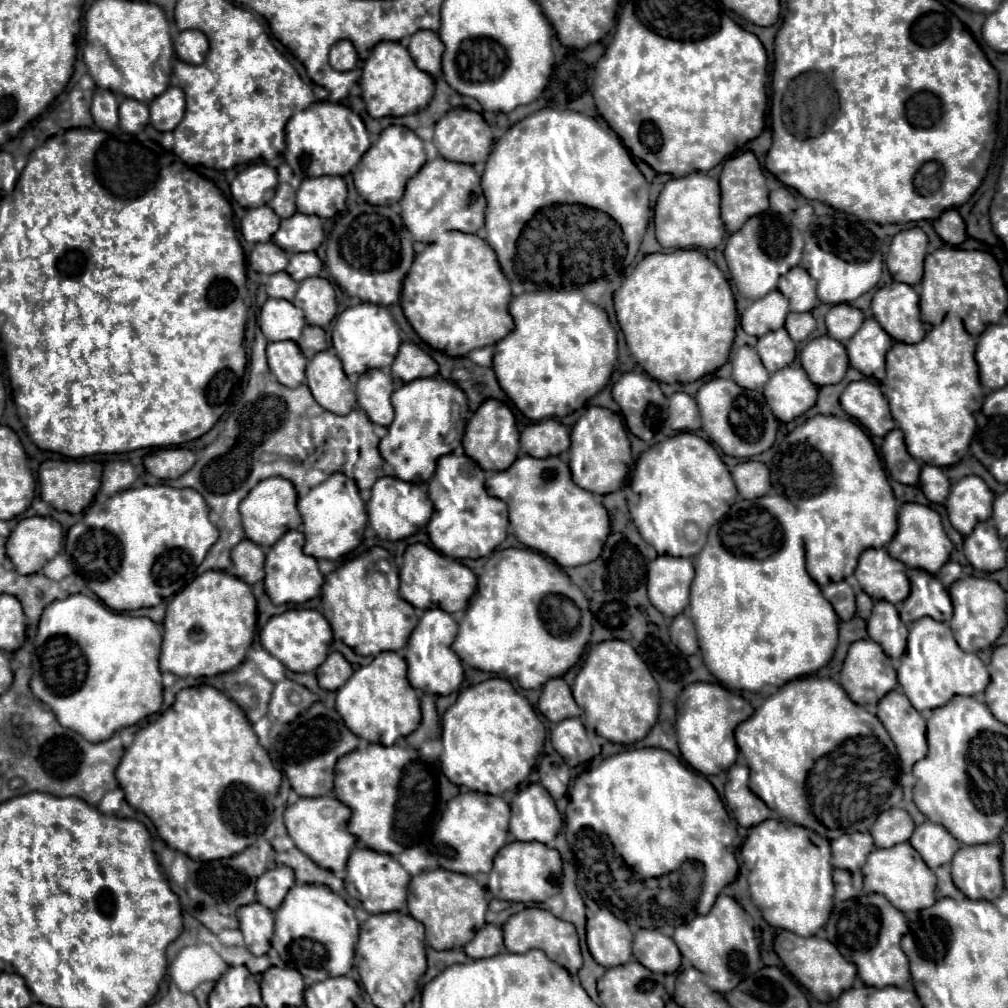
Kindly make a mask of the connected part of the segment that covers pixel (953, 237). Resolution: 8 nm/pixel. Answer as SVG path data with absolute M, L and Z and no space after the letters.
M946 210L940 218L936 218L934 230L944 242L948 242L952 246L958 246L966 240L966 226L956 210Z

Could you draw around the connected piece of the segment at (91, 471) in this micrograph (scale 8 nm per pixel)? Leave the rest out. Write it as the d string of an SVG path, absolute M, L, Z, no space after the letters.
M46 460L40 464L38 480L40 480L40 496L52 508L60 512L78 514L82 512L94 498L100 488L100 472L102 464L84 462L84 460Z

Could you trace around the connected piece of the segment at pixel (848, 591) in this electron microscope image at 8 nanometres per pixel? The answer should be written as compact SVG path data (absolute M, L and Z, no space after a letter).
M832 582L826 588L822 588L822 594L826 600L832 604L840 620L850 620L856 614L856 604L854 604L854 590L848 582Z

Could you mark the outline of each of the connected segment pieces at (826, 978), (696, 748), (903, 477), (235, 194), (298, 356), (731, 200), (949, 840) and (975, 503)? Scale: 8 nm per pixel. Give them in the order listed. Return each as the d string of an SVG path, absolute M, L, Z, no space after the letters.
M782 930L774 940L774 950L780 960L784 962L786 970L820 1002L836 1000L844 990L852 988L856 978L856 966L846 962L844 956L840 956L838 948L830 940L822 940L816 936L802 938L794 932Z
M694 682L688 684L676 702L676 736L682 758L700 774L720 774L728 770L738 756L734 728L750 718L754 708L742 696L732 694L720 684Z
M892 430L888 432L888 436L884 436L884 444L882 444L882 458L884 464L890 472L890 476L900 482L900 484L908 484L908 486L916 486L918 484L918 474L920 474L920 462L914 460L904 444L904 434L902 430Z
M266 164L246 166L230 184L232 198L242 208L258 208L260 204L268 204L276 192L278 180L276 170Z
M270 342L266 348L268 366L272 374L278 378L280 384L294 388L300 384L308 386L306 380L306 366L310 360L304 358L300 348L296 348L296 342Z
M744 152L744 154L738 154L730 160L726 160L722 174L720 174L720 196L722 196L722 202L720 202L722 222L730 234L740 230L742 224L746 222L746 218L752 218L752 216L768 210L766 178L752 152Z
M922 822L916 826L910 844L922 856L930 870L936 870L942 864L950 864L952 856L958 852L960 842L942 826L932 822Z
M964 476L956 484L952 484L946 510L952 526L960 534L970 534L978 522L984 522L992 516L992 500L994 494L978 476Z

